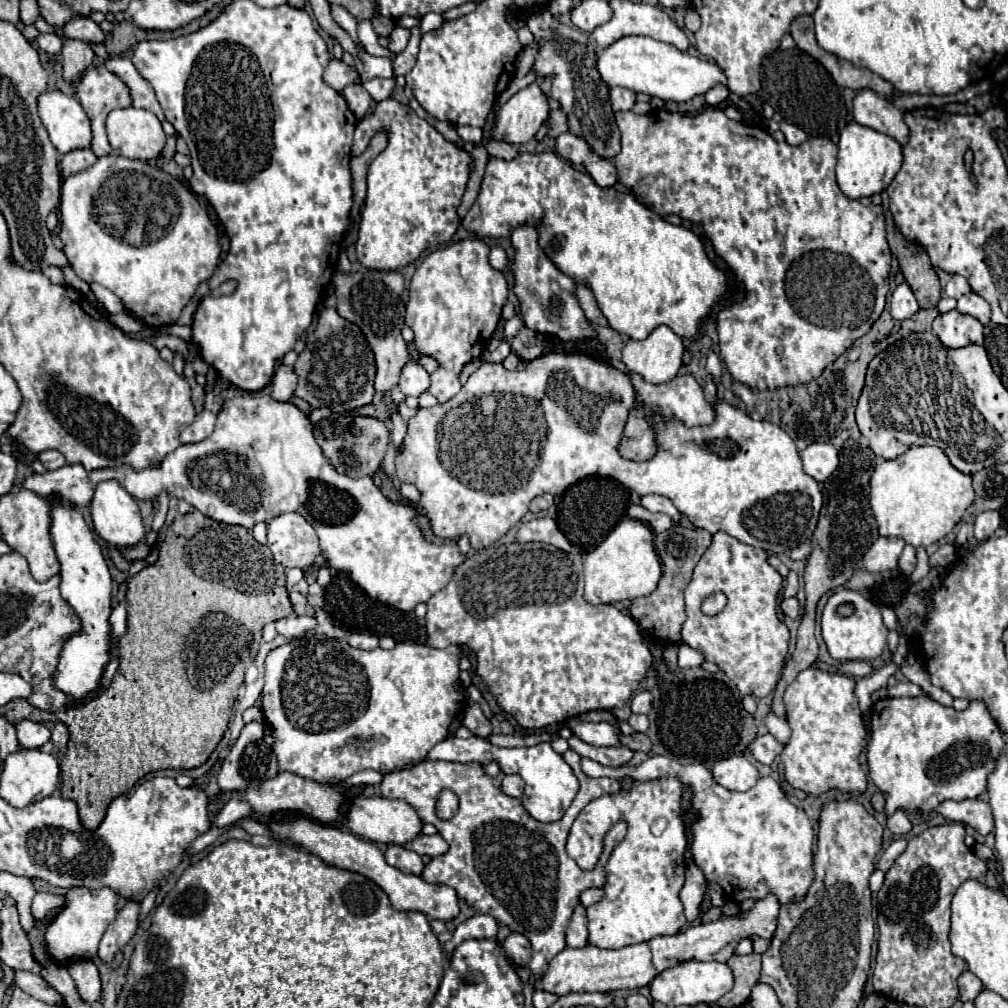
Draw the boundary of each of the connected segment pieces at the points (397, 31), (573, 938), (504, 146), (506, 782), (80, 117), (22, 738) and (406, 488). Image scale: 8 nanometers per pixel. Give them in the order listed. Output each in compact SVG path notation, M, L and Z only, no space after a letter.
M395 27L393 33L389 35L389 51L391 53L401 53L405 47L407 47L407 41L409 41L409 29L403 29L403 27Z
M577 905L573 911L573 919L567 929L567 945L569 947L585 947L587 945L587 915L585 915L583 905Z
M487 141L487 153L491 157L499 157L499 159L515 159L515 155L519 155L519 151L511 145L511 143L503 143L503 141Z
M505 775L501 781L501 791L509 797L521 797L523 795L523 779L519 775Z
M45 91L39 97L39 117L59 153L91 145L91 123L77 99Z
M19 721L15 725L17 735L19 735L19 743L23 749L39 749L41 745L45 745L51 737L49 729L43 723L33 723L33 721Z
M401 483L399 493L401 493L403 499L407 499L407 501L411 501L411 503L417 503L417 501L419 501L419 491L417 491L417 487L411 485L411 483Z

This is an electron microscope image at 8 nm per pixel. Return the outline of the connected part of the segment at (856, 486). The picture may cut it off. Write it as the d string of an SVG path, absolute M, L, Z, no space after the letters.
M847 439L847 443L843 443L843 449L839 451L839 467L833 471L833 475L823 483L823 493L825 493L825 505L821 509L819 515L819 523L817 529L813 533L813 551L807 559L805 565L805 613L801 617L801 625L797 631L797 647L795 653L791 655L791 661L785 663L783 671L781 671L781 679L773 691L773 703L771 703L771 713L775 713L777 717L785 717L785 705L783 705L783 693L787 689L789 683L793 683L797 679L797 675L811 667L817 659L817 641L815 641L815 609L817 609L817 601L819 597L835 587L841 587L843 583L847 583L853 575L853 571L857 567L861 557L865 555L865 551L869 551L869 547L875 543L875 539L879 537L877 533L877 523L875 517L871 513L869 507L869 479L875 471L875 455L871 449L861 447L857 441Z

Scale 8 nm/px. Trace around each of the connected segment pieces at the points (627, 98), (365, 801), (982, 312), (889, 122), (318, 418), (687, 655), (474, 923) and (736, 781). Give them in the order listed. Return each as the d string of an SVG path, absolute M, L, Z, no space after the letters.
M613 87L613 89L609 89L609 99L611 99L613 111L625 111L625 109L633 107L635 91L629 91L623 87Z
M355 797L347 811L347 827L363 839L375 843L395 843L405 845L407 841L415 839L421 833L421 819L417 817L415 809L401 799L383 799L383 797Z
M973 291L967 293L967 295L963 295L963 297L957 301L957 309L959 309L961 313L965 313L965 315L975 317L975 319L981 321L983 325L989 323L989 317L991 317L989 303L987 303L983 297L979 297L977 293L973 293Z
M871 89L855 91L853 117L865 127L891 135L901 145L905 145L909 139L909 129L903 121L903 111L899 111L889 99L877 95Z
M315 409L311 415L315 439L321 445L325 457L331 461L331 465L337 469L337 473L349 475L349 477L365 477L375 475L381 467L381 461L385 457L387 445L389 445L389 423L373 417L345 417L335 415L331 409Z
M679 645L679 665L681 665L683 669L701 665L701 661L703 661L703 655L701 655L701 653L689 649L687 645Z
M473 915L471 919L461 923L453 931L451 939L443 945L443 951L447 953L447 957L451 957L455 947L461 941L467 941L467 939L495 939L497 929L499 929L499 925L497 925L497 921L491 915Z
M733 755L713 765L713 777L725 789L747 791L757 783L759 771L745 755Z

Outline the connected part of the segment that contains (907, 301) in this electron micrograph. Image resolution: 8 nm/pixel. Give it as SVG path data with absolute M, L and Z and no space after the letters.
M901 283L901 285L893 291L889 307L891 307L891 315L893 315L895 319L899 319L899 321L909 319L911 315L915 315L915 313L921 309L919 303L917 303L917 299L915 299L915 295L913 295L913 291L911 291L911 287L909 287L907 283Z

